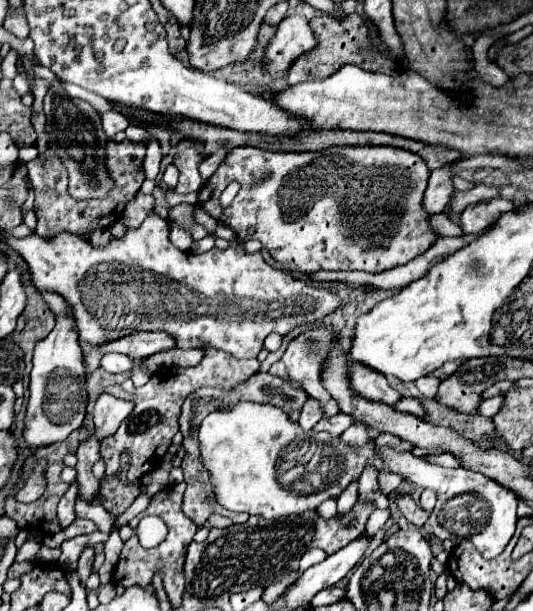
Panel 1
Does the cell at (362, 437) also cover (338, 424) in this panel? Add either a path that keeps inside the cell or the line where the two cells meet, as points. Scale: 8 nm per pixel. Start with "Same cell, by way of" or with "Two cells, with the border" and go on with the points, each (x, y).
Two cells, with the border (341, 436), (342, 433), (346, 431), (346, 429), (349, 429), (352, 426), (353, 420)

